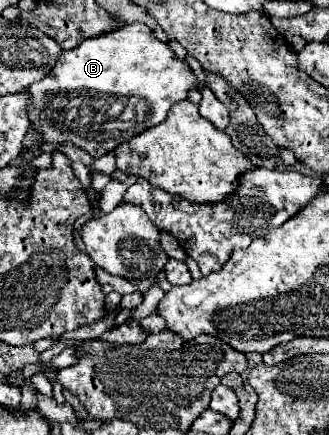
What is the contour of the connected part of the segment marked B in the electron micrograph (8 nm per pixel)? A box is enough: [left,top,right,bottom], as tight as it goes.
[26,23,196,159]

